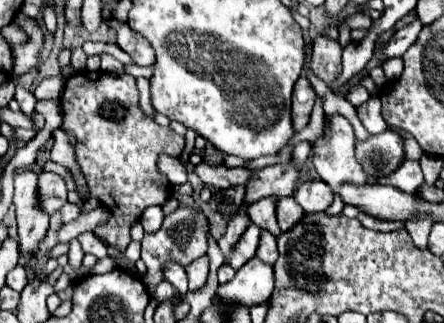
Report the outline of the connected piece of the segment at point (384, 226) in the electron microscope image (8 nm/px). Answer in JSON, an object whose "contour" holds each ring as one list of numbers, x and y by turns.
{"contour":[[368,214,358,216,358,220,360,220,366,228,372,228,372,230,378,230,378,232,392,232,392,230,404,228,404,222,402,222,402,220,380,220,380,218,372,218,372,216,368,216]]}

